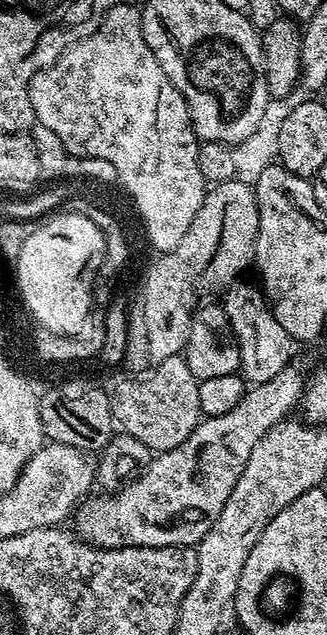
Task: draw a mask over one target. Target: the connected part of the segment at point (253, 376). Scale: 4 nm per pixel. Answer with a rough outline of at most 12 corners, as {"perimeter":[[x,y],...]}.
{"perimeter":[[245,279],[223,304],[246,382],[275,379],[295,342]]}

